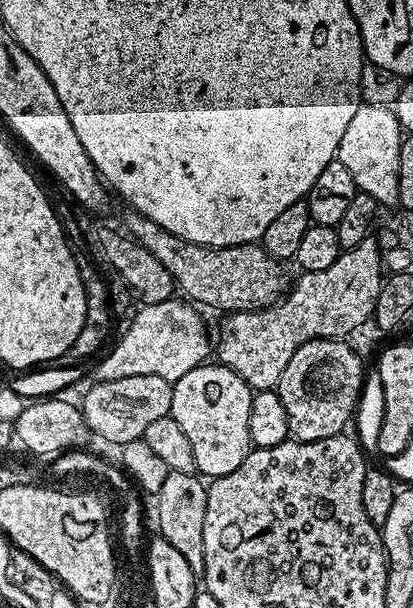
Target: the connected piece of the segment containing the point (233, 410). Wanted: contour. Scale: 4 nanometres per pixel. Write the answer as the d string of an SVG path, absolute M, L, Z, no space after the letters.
M203 363L173 382L170 415L190 438L197 472L213 479L238 469L252 449L249 419L254 393L236 371L221 363L210 364Z

